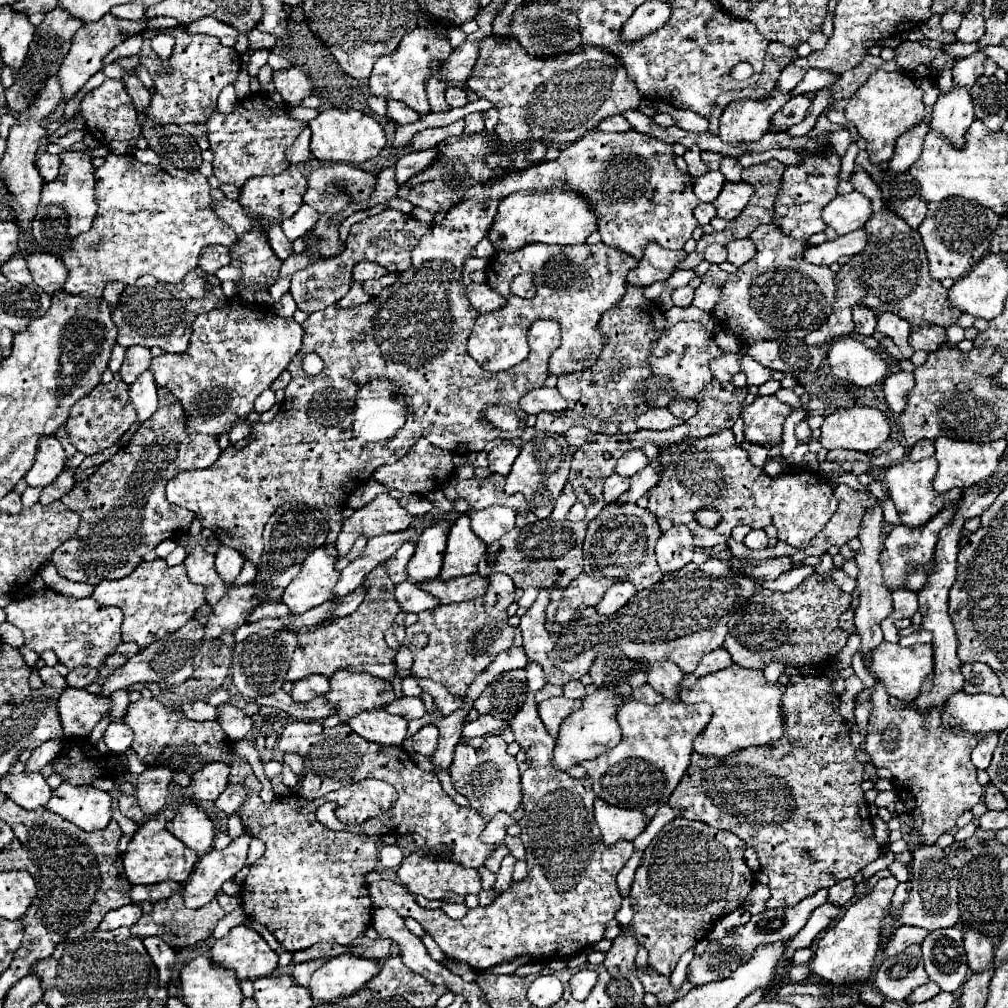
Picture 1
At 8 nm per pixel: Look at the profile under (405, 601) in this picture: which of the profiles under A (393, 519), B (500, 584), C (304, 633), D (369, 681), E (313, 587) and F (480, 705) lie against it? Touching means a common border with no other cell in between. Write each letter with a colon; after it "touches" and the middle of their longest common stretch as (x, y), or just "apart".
A: apart
B: touches (429, 609)
C: touches (394, 598)
D: apart
E: apart
F: apart

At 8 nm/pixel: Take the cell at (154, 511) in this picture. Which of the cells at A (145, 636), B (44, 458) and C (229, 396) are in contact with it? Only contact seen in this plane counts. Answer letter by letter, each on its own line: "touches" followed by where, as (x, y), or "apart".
A: touches (119, 577)
B: apart
C: touches (185, 414)

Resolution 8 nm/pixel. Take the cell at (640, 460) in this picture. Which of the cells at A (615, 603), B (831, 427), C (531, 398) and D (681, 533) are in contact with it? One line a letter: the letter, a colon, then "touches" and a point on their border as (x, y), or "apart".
A: apart
B: apart
C: apart
D: apart

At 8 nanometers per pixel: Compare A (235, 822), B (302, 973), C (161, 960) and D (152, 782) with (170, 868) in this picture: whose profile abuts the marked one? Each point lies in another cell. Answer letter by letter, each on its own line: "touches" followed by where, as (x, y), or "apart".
A: apart
B: apart
C: apart
D: touches (154, 815)

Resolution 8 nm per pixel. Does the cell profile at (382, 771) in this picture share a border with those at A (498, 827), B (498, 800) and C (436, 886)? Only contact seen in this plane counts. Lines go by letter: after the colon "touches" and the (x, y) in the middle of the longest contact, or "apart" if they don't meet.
A: touches (482, 840)
B: touches (479, 813)
C: touches (459, 863)

